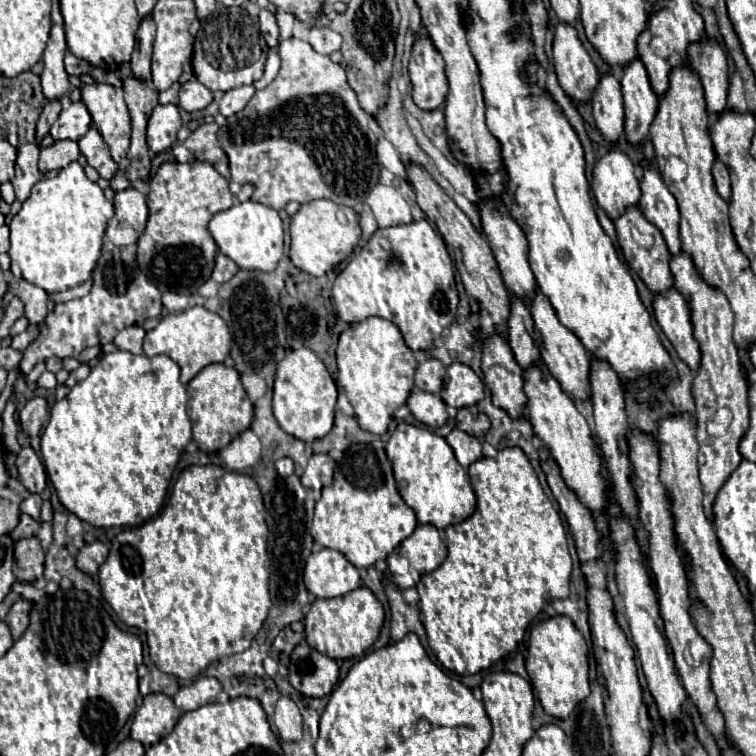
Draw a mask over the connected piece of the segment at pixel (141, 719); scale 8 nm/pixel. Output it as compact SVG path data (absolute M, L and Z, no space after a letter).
M148 694L133 715L130 738L142 742L144 748L150 748L174 730L180 716L182 712L174 706L172 698L166 694Z

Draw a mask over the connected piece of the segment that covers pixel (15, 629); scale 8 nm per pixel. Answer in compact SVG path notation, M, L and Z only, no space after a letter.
M20 598L12 604L10 608L10 614L8 614L8 626L12 630L12 638L18 640L24 630L28 628L28 622L30 622L30 610L32 610L32 602L26 600L26 598Z

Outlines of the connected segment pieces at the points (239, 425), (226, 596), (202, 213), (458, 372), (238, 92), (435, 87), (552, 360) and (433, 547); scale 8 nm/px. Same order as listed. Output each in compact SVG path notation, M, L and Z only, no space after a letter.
M210 364L188 382L188 396L188 416L192 420L192 432L198 450L216 454L228 446L234 436L240 436L250 428L254 406L240 384L240 374L236 368L226 364Z
M190 466L186 468L168 498L168 504L164 506L162 514L158 518L152 518L148 522L144 522L142 526L134 526L134 528L126 528L124 532L120 532L110 546L110 554L106 558L106 562L100 566L100 590L102 596L106 598L106 602L112 606L112 610L118 614L118 618L126 624L126 626L134 626L140 628L146 638L148 638L148 648L150 648L150 658L152 662L158 666L158 670L172 674L176 678L188 680L188 678L196 678L198 674L202 674L212 662L218 662L226 656L244 652L252 638L256 636L256 632L262 628L266 616L268 616L268 608L270 608L270 594L268 594L268 552L266 552L266 536L268 536L268 528L264 522L264 502L262 502L262 494L258 490L258 484L246 476L246 474L236 474L236 472L224 472L220 466Z
M166 162L150 180L146 204L150 214L146 230L138 240L140 270L162 292L196 294L210 278L218 252L216 242L208 232L208 222L216 212L228 210L234 204L228 180L220 176L210 162Z
M454 362L446 368L446 378L440 398L454 408L474 406L484 398L484 382L466 364Z
M240 86L240 88L224 92L224 96L220 100L220 114L228 118L228 116L240 112L248 104L248 100L254 96L254 92L256 92L254 86Z
M420 32L416 42L414 42L414 50L412 50L412 60L410 60L410 80L412 80L412 98L414 104L422 110L436 110L444 104L446 94L448 94L448 80L444 74L444 60L438 54L438 50L432 46L432 42Z
M536 294L530 306L532 318L534 318L534 330L540 336L542 342L542 360L546 362L550 374L560 382L562 390L572 396L574 400L590 400L590 392L588 392L588 368L590 368L590 356L586 352L586 348L582 346L582 342L578 340L578 336L568 330L566 326L560 324L560 320L556 318L554 308L550 306L548 298L542 294Z
M418 524L416 530L412 532L412 536L408 536L406 540L402 540L398 544L398 548L386 558L387 570L386 578L392 580L398 588L412 588L416 586L416 582L422 578L422 574L428 574L432 570L436 570L444 560L446 560L446 544L440 536L440 532L432 526L432 524Z

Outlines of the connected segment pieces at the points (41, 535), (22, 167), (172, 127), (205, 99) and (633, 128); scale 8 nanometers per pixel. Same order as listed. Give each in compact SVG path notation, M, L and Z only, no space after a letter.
M40 524L40 532L38 532L38 540L40 540L40 544L42 544L42 548L44 550L48 550L50 548L50 544L52 544L52 524Z
M24 144L18 148L16 178L12 182L18 202L24 202L32 186L42 178L42 172L38 170L38 152L40 148L36 144Z
M158 104L148 118L148 146L152 152L164 152L176 142L176 134L182 126L178 106Z
M196 80L182 84L182 88L180 88L180 106L186 112L204 110L210 102L212 102L212 92L204 84L200 84Z
M638 58L624 68L622 94L626 110L626 140L632 146L640 146L648 138L660 98L650 88L646 68Z

